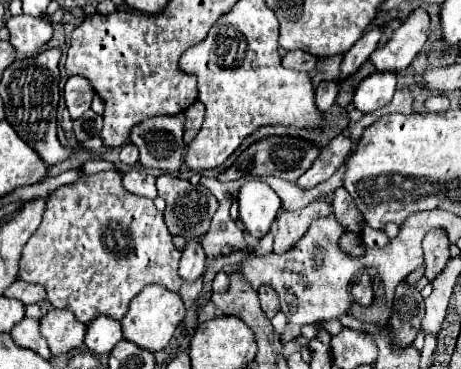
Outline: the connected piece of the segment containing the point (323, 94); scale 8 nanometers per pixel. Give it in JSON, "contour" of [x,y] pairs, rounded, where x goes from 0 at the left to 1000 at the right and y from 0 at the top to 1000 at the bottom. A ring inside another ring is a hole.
{"contour":[[[698,220],[690,236],[685,236],[685,290],[694,301],[711,301],[725,274],[729,274],[729,252],[733,252],[733,236],[729,225],[720,220]]]}

